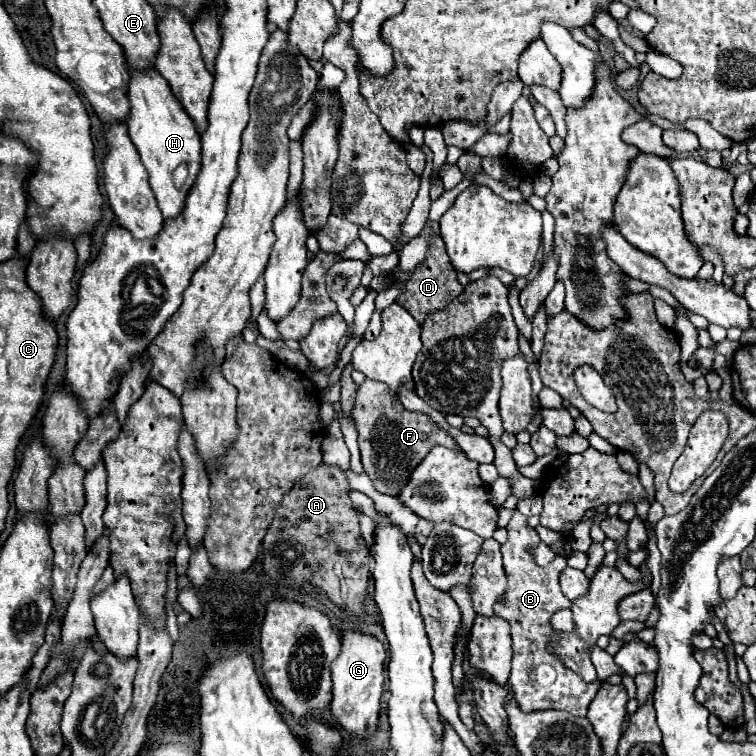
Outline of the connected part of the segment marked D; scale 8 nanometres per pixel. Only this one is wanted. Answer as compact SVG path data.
M432 236L430 244L428 244L428 254L426 258L410 272L402 272L398 266L390 272L392 280L396 282L404 282L406 288L404 292L396 298L396 302L400 306L404 306L420 324L424 322L424 316L428 316L428 312L440 312L440 308L446 308L456 296L460 296L460 292L464 290L464 286L458 282L454 268L448 262L448 254L444 250L444 242L440 236Z

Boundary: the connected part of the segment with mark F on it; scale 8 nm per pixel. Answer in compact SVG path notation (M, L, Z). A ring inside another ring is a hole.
M366 378L364 384L360 384L352 418L358 430L364 472L374 482L374 488L386 496L400 496L404 484L408 484L412 468L416 468L416 464L420 464L420 460L424 460L424 456L434 446L460 450L460 446L452 442L452 436L448 436L448 432L442 432L428 414L406 410L398 402L398 398L388 392L388 386L384 382Z

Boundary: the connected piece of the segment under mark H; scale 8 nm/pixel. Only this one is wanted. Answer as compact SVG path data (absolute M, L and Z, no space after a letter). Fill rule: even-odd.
M130 68L130 74L132 74L130 88L128 88L130 116L128 116L128 124L126 124L128 134L142 158L142 164L148 170L150 188L156 196L156 202L158 202L158 208L160 208L164 220L176 218L184 210L186 194L192 188L192 184L200 172L200 164L202 164L200 136L196 132L196 126L192 124L192 118L184 112L182 104L170 92L170 86L160 76L160 72L154 72L154 70L142 72L142 70ZM180 164L188 164L188 178L182 186L176 186L174 170Z

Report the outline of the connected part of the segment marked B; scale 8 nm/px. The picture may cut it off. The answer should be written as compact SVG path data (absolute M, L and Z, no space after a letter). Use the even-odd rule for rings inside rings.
M520 512L512 514L508 522L508 542L502 546L502 560L504 572L508 578L508 590L504 594L506 602L496 602L496 616L504 618L510 624L510 638L512 638L512 674L508 680L508 690L520 704L524 712L536 710L566 710L574 716L586 716L590 702L594 700L600 682L584 682L566 666L552 666L556 670L556 678L550 686L542 686L536 676L536 668L540 664L548 664L548 644L556 630L552 628L550 620L556 610L572 608L572 602L560 590L560 572L567 566L567 560L557 555L548 566L536 566L534 558L526 552L526 548L534 542L540 542L534 528L526 526L526 516Z

